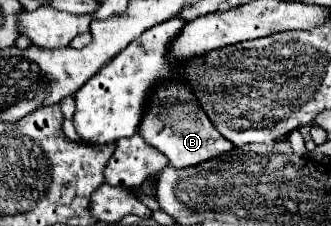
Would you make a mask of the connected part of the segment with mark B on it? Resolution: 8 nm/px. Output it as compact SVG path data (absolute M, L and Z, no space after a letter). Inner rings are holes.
M170 83L154 91L148 105L148 115L144 115L144 123L140 125L138 133L146 139L146 143L160 149L174 169L196 167L232 149L232 143L228 143L228 139L224 139L212 127L212 123L200 109L194 93L182 83Z

